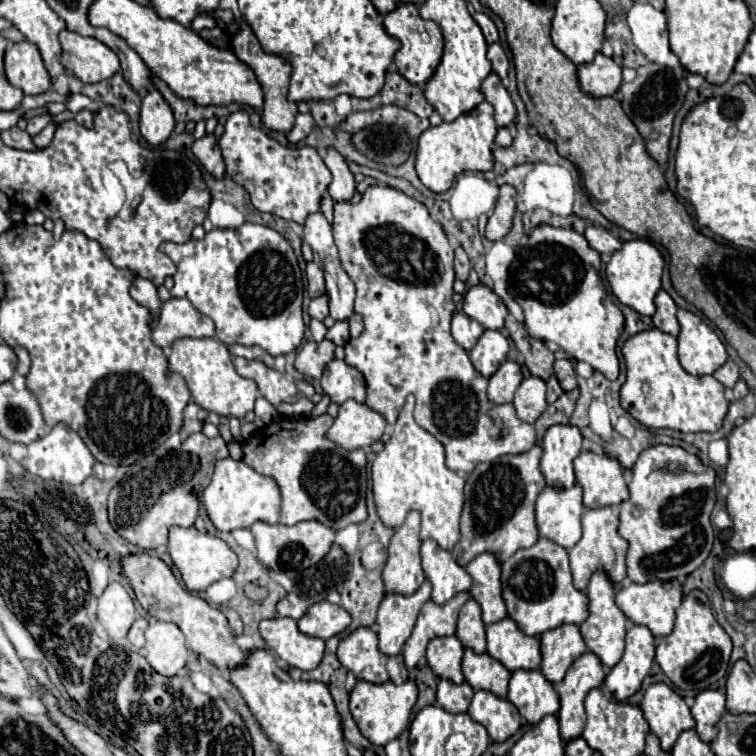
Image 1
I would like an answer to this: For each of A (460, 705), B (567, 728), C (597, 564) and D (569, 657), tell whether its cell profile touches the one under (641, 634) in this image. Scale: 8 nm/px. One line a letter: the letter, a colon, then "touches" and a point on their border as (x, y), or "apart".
A: apart
B: touches (604, 678)
C: apart
D: apart

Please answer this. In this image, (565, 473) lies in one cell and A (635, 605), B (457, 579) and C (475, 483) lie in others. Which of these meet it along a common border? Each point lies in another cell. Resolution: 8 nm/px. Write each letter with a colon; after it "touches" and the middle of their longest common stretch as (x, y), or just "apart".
A: apart
B: apart
C: touches (539, 465)

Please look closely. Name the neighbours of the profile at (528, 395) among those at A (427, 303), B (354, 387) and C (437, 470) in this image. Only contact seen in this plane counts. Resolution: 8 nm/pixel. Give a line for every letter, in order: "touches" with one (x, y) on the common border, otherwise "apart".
A: touches (517, 415)
B: apart
C: apart

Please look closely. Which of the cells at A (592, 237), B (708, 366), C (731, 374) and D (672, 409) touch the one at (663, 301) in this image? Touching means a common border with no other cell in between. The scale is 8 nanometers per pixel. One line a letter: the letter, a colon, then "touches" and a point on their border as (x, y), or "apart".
A: apart
B: touches (677, 322)
C: apart
D: touches (665, 332)

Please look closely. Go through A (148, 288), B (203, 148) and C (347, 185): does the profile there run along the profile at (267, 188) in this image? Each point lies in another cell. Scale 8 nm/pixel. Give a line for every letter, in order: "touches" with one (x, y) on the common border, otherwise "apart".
A: apart
B: touches (222, 157)
C: touches (329, 171)

